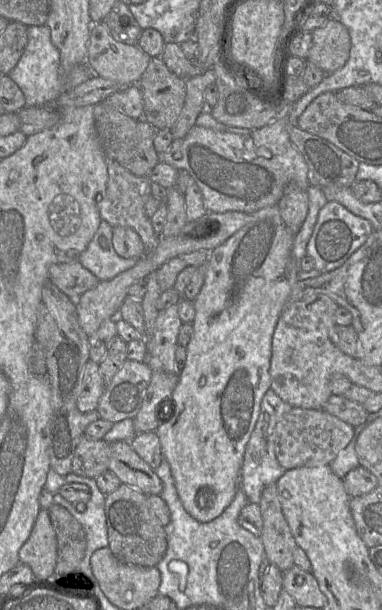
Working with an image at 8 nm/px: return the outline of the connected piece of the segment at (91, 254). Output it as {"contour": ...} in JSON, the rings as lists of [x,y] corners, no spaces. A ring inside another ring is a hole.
{"contour":[[[101,220],[100,226],[89,242],[85,251],[77,259],[80,264],[92,272],[99,281],[108,281],[120,273],[134,267],[140,258],[120,257],[113,246],[113,227],[105,220]],[[105,237],[107,245],[101,247],[99,238]]]}

